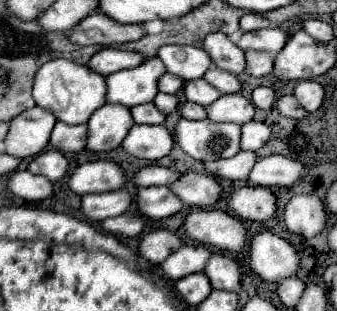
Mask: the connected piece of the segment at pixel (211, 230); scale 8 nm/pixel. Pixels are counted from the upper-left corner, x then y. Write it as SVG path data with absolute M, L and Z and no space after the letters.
M195 210L185 218L185 232L195 240L207 240L201 244L217 246L221 250L239 252L247 246L247 226L241 218L223 210Z

